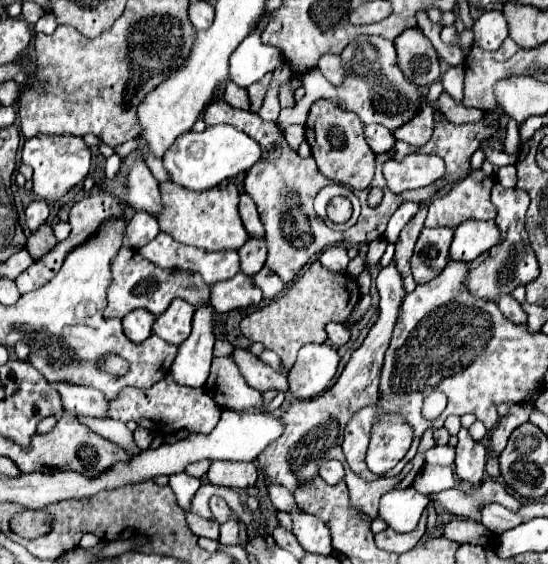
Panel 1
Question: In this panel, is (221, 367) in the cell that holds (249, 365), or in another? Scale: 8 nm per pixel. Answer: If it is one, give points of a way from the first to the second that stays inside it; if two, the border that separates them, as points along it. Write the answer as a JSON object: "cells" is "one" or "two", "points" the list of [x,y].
{"cells":"two","points":[[231,357],[237,364],[244,380],[252,388],[261,390],[263,393]]}

